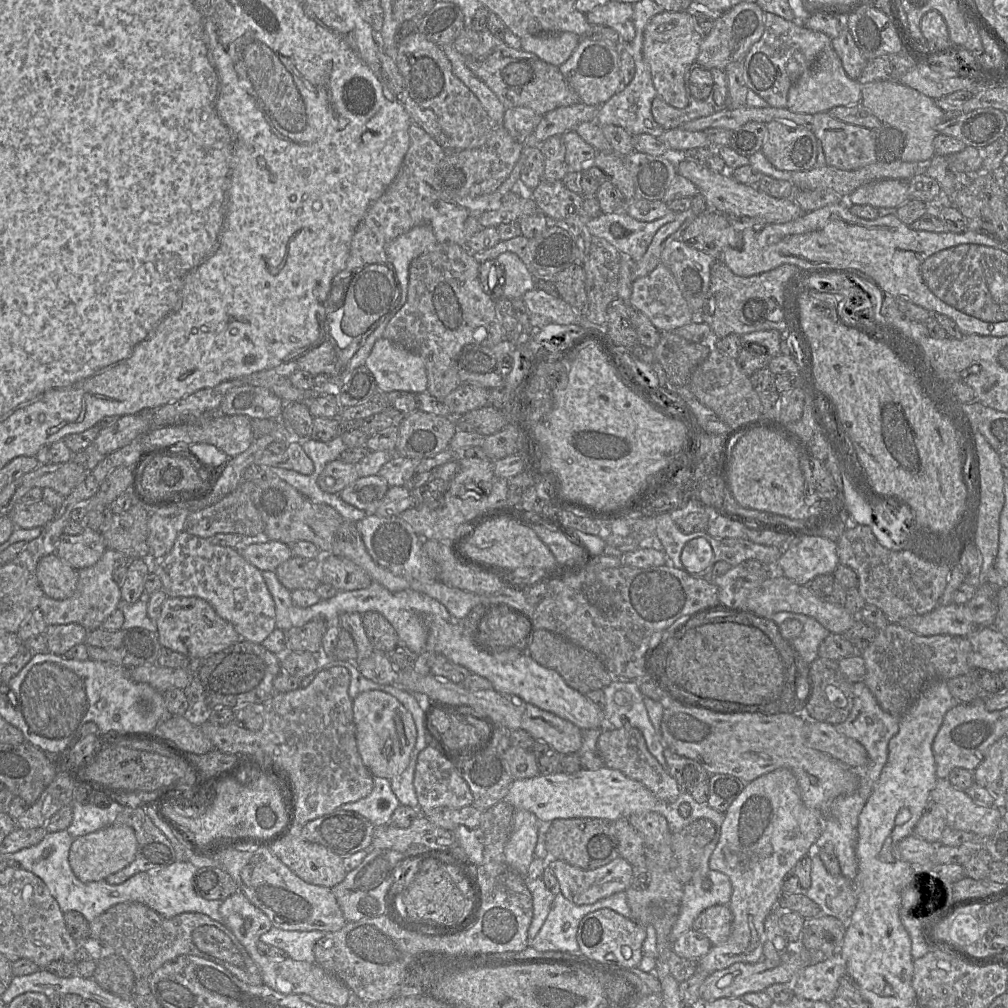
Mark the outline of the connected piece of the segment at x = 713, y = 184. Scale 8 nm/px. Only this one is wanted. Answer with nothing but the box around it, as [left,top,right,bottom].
[676,159,803,224]

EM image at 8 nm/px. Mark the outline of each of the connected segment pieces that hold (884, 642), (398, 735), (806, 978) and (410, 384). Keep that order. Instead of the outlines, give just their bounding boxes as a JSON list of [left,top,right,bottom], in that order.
[[860,623,972,718],[352,691,417,780],[791,953,846,1003],[365,337,428,392]]

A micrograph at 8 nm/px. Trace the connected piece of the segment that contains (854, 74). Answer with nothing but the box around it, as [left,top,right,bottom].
[832,18,868,80]

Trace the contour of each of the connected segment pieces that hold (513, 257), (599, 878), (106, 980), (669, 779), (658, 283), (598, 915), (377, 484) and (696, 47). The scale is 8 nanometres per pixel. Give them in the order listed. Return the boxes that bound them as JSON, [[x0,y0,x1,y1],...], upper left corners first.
[[495,253,536,299],[547,856,634,905],[93,954,135,1000],[597,723,680,804],[628,262,696,332],[576,908,646,968],[339,474,390,513],[643,11,704,107]]

